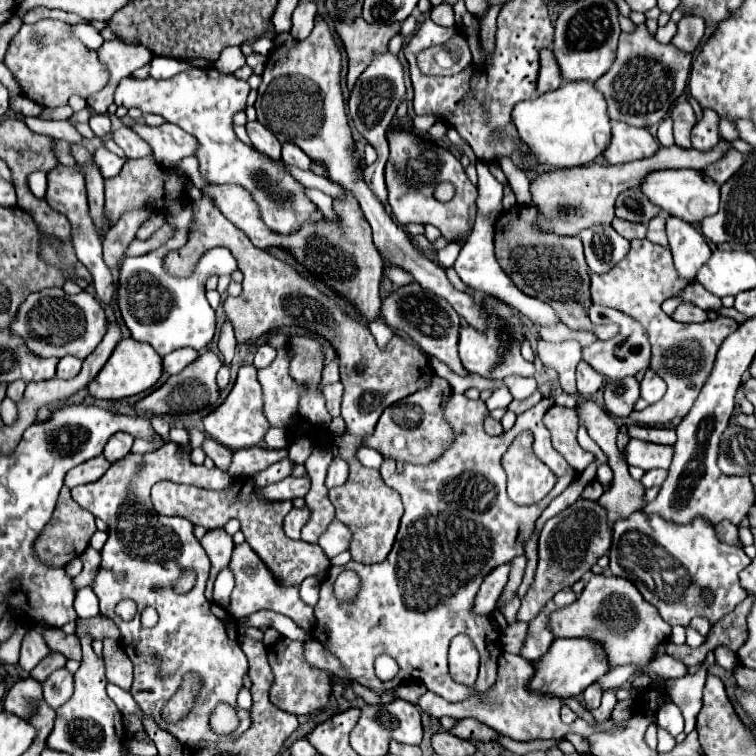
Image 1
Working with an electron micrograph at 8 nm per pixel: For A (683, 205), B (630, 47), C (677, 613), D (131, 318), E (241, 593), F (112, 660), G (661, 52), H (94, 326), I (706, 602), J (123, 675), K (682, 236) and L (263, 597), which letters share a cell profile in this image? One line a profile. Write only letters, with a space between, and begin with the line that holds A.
A
B G
C I
D
E L
F J
H
K

